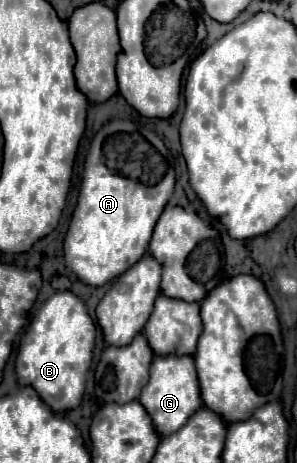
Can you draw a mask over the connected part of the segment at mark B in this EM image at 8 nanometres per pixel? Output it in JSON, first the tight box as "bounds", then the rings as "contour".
{"bounds":[16,291,96,413],"contour":[[[70,291],[52,295],[34,315],[20,339],[16,357],[16,377],[20,385],[32,385],[54,413],[66,413],[80,405],[86,371],[92,363],[96,327],[84,303]]]}

